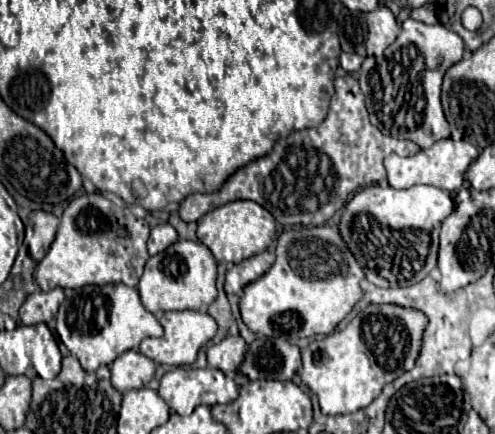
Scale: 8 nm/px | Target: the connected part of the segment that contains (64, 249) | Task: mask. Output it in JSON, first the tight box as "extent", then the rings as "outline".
{"extent":[36,192,150,290],"outline":[[[98,192],[76,196],[64,208],[56,238],[38,264],[36,282],[42,290],[52,290],[56,286],[82,288],[86,284],[108,282],[136,286],[150,258],[146,252],[148,234],[148,222],[134,216],[130,208],[118,206]]]}

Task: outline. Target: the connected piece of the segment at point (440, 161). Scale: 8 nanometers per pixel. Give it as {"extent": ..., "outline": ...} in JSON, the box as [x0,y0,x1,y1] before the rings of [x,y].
{"extent":[384,132,478,192],"outline":[[[463,132],[463,137],[458,141],[454,141],[450,135],[448,138],[440,140],[440,142],[434,142],[430,148],[420,150],[420,152],[414,154],[414,156],[402,158],[402,156],[398,156],[398,154],[390,154],[390,156],[384,160],[384,166],[386,166],[386,172],[388,172],[388,182],[390,182],[390,186],[392,186],[392,188],[398,188],[398,190],[404,190],[404,188],[412,188],[412,186],[416,186],[416,184],[428,184],[428,186],[436,186],[436,188],[446,190],[446,192],[458,190],[458,188],[462,186],[462,182],[464,182],[466,168],[468,168],[470,162],[474,162],[476,156],[478,156],[478,150],[476,150],[472,144],[464,144],[462,148],[456,148],[456,144],[454,144],[467,143],[466,141]]]}

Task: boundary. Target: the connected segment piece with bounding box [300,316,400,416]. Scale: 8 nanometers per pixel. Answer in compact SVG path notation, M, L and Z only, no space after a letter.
M356 316L344 330L332 332L322 340L310 342L302 350L302 382L318 396L320 410L324 414L350 414L364 406L370 406L382 392L382 388L396 378L392 369L384 370L376 366L376 360L368 354L362 336L362 316Z

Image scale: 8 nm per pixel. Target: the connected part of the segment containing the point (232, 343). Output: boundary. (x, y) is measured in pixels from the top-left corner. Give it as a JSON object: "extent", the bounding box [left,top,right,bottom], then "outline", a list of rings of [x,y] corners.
{"extent":[208,336,246,376],"outline":[[[226,336],[220,344],[208,348],[208,366],[232,376],[244,362],[246,342],[242,336]]]}

